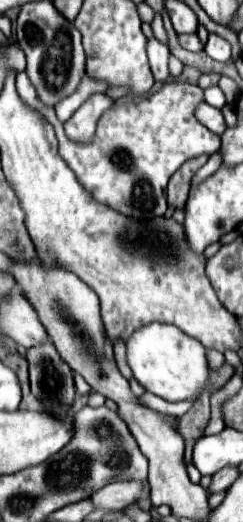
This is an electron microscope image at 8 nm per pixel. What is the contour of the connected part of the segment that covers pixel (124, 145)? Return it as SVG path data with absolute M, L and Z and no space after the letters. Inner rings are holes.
M26 71L16 77L18 95L32 109L40 111L56 129L58 151L66 165L74 171L78 183L106 207L128 215L132 219L154 219L166 213L166 183L168 179L192 157L214 155L220 149L220 137L206 129L196 117L194 109L204 101L204 91L198 85L184 81L166 81L150 97L114 103L98 119L92 141L78 143L66 137L64 123L56 117L54 107L44 107L36 99L36 89L28 79Z

